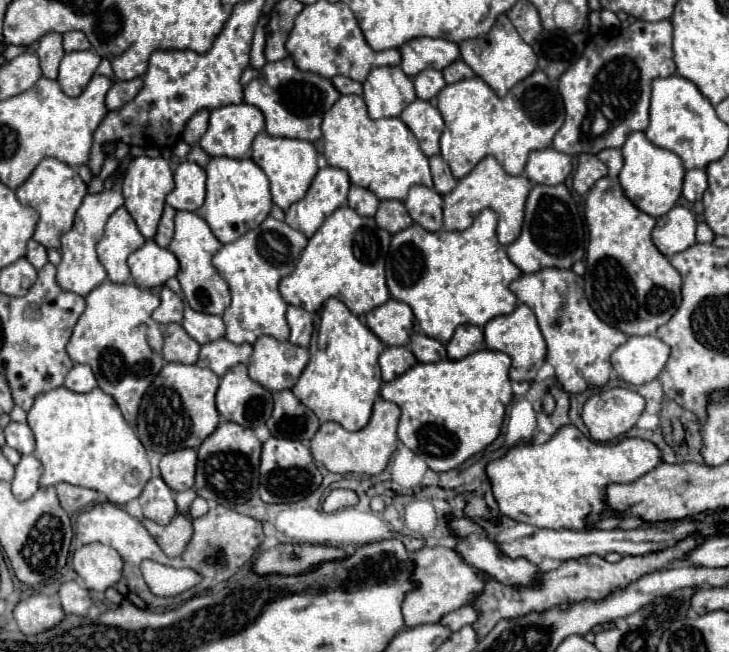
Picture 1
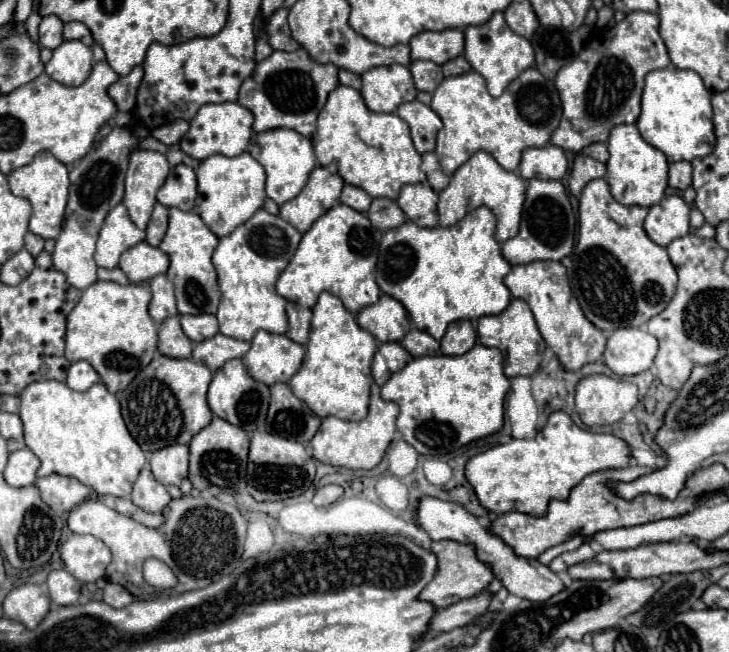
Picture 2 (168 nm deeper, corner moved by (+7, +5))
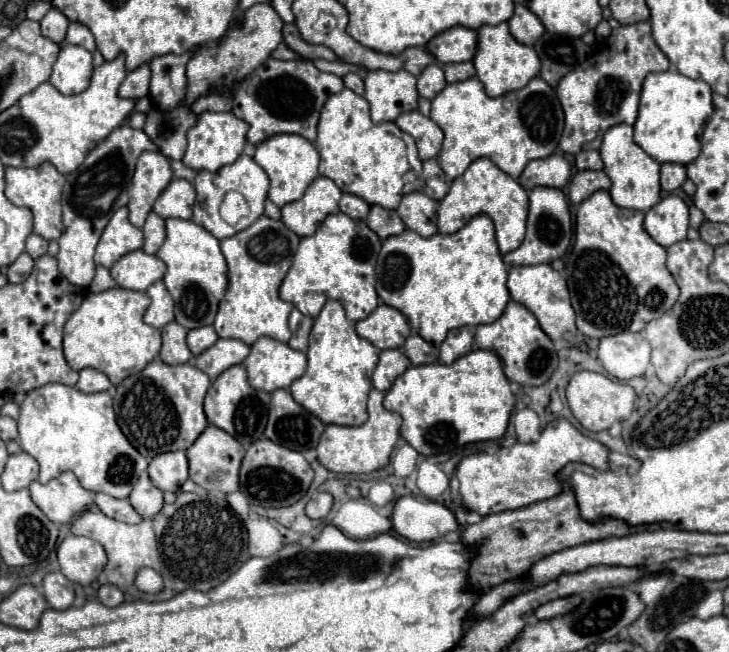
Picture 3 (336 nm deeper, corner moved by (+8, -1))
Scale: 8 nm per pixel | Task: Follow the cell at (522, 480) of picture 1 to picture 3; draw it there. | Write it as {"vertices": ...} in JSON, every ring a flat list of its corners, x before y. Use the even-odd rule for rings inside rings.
{"vertices":[[560,417,548,423,540,439,534,443,514,443,512,447,502,447,492,455,478,453,464,457,456,469,462,503,466,509,486,517,516,507,526,507,540,499,552,499,564,489,558,473,572,461,606,471,610,465,610,451,606,445,582,435,568,419]]}

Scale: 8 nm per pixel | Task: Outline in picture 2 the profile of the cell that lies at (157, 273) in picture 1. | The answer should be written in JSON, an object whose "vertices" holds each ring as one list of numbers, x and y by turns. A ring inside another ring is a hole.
{"vertices":[[141,241,121,255,119,267,131,283,143,283,153,279,155,275,167,273,169,257,165,257,159,247,151,247,149,243]]}

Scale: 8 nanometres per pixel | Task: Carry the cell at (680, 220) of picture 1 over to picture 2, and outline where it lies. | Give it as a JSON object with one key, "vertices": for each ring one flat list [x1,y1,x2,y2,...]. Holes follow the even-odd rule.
{"vertices":[[679,195,665,197,661,203,649,207,649,215,645,219,645,231,661,247,667,247,677,237,685,237,689,233,689,205]]}

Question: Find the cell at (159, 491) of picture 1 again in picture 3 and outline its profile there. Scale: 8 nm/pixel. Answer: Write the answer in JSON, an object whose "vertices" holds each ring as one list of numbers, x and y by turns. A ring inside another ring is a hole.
{"vertices":[[148,473,140,475,140,479,136,481,136,487,132,489,128,501,130,501,130,505,132,505,144,519,156,515,156,513,162,509,162,505,164,505,162,491,152,485]]}

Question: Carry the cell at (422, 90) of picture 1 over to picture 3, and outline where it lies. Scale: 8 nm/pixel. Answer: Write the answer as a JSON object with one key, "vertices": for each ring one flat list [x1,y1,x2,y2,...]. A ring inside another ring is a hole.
{"vertices":[[438,63,428,65,418,77,418,93,426,99,434,99,444,87,446,87,446,79,444,79,444,71]]}

